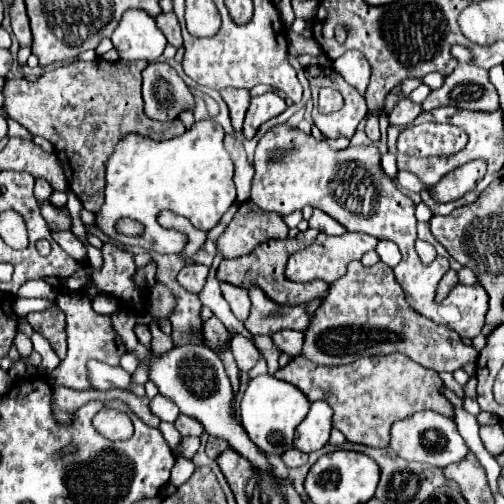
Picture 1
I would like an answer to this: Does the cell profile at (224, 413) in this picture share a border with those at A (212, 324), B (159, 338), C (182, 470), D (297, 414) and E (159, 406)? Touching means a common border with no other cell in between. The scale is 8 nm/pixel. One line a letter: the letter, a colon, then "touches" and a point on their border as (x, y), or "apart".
A: touches (209, 345)
B: touches (163, 353)
C: apart
D: touches (251, 439)
E: touches (172, 401)

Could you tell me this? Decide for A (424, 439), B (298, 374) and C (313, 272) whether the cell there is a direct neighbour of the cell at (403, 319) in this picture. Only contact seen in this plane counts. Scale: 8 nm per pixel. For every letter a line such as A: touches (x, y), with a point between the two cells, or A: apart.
A: apart
B: touches (371, 356)
C: touches (345, 272)

